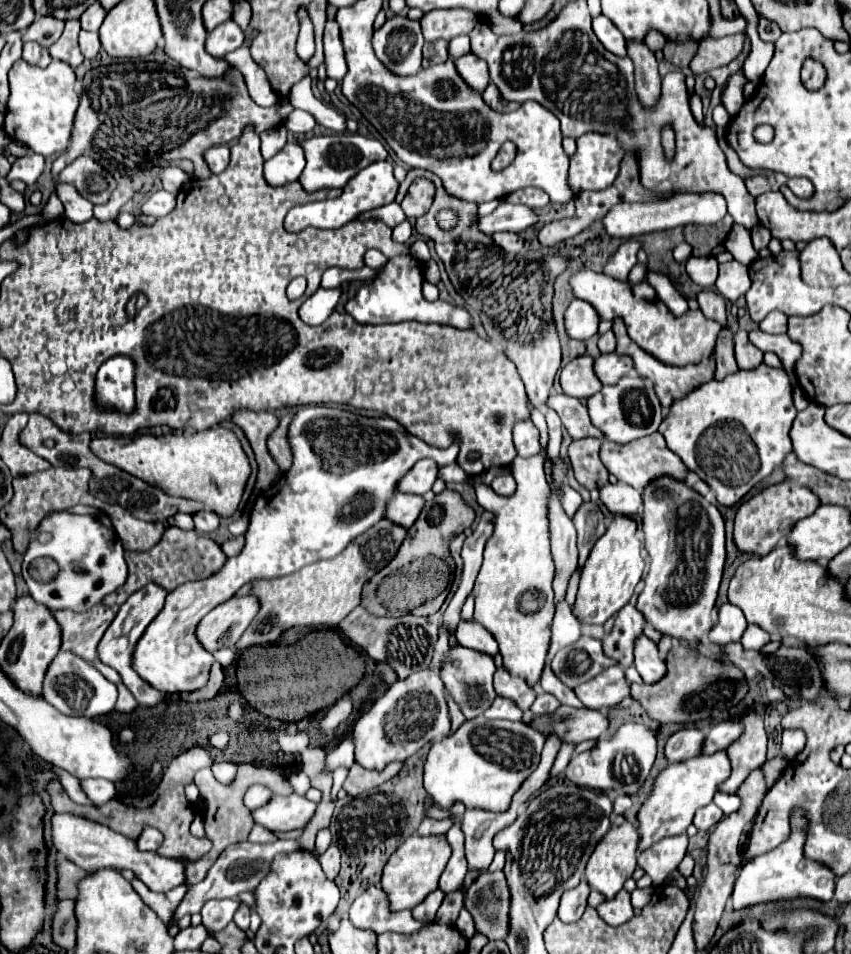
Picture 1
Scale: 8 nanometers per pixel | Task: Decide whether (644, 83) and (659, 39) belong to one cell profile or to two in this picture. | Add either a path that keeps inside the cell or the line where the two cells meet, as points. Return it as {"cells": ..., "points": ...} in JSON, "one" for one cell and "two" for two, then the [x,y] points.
{"cells":"two","points":[[643,41],[647,46],[649,46],[649,48],[652,51],[654,51]]}

